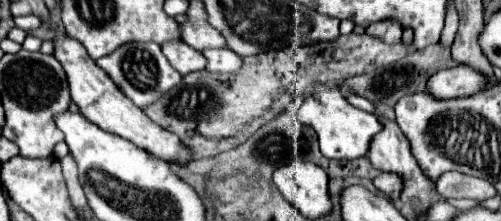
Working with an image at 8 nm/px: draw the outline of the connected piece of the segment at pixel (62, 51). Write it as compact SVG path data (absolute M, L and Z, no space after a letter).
M56 34L54 38L54 58L62 64L66 78L68 78L68 86L70 86L70 94L74 104L80 108L80 112L94 122L96 126L100 126L106 132L118 134L130 142L134 142L138 148L150 152L156 158L162 158L166 162L180 162L184 158L188 158L188 148L184 148L184 144L178 142L178 136L156 126L140 108L136 108L132 104L132 100L128 100L120 88L116 88L116 84L112 84L110 76L98 68L94 64L94 60L88 56L88 52L82 48L82 44L78 40L68 38L66 34Z

